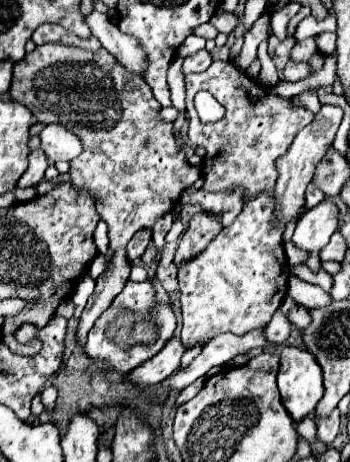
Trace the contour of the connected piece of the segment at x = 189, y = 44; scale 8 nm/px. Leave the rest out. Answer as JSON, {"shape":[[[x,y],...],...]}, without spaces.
{"shape":[[[190,35],[190,37],[184,41],[184,45],[178,49],[178,53],[180,53],[182,57],[188,57],[190,53],[204,49],[204,45],[206,45],[206,39],[204,39],[204,37],[196,37],[196,35]]]}

